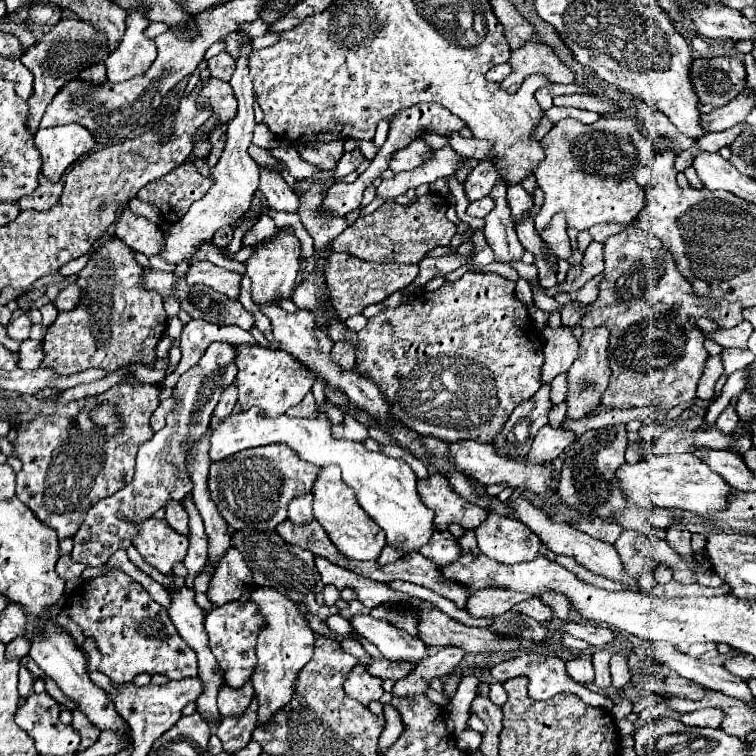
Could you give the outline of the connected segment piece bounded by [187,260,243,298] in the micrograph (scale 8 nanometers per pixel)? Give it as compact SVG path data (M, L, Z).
M207 260L195 262L187 270L187 282L189 284L205 284L211 286L213 290L227 294L229 298L239 298L239 288L241 288L241 274L239 272L229 272L225 268L219 268Z

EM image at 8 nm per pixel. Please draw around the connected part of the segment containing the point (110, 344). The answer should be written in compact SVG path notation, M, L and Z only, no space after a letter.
M111 238L99 252L89 260L89 264L79 272L77 284L83 290L81 304L69 312L59 312L57 320L49 326L45 344L45 360L41 366L55 368L57 374L75 374L85 368L105 368L115 370L129 362L153 364L155 346L163 338L167 328L167 314L163 310L163 300L157 292L149 292L141 286L143 268L135 262L131 248L127 248L119 238Z

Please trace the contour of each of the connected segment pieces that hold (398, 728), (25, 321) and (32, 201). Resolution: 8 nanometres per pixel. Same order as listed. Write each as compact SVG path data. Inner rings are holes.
M385 704L383 716L385 716L387 726L385 726L385 730L381 732L381 740L379 740L379 750L377 750L377 754L385 752L385 748L389 748L393 742L397 742L397 738L399 738L401 732L403 732L401 716L399 716L399 712L397 712L391 704Z
M25 310L23 314L19 314L19 316L9 324L7 336L9 336L9 338L15 338L15 340L25 340L25 338L29 338L29 334L31 334L31 326L33 326L33 322L31 322L31 318L29 318L29 310Z
M39 176L39 188L33 194L23 196L17 204L21 210L49 210L59 204L61 192L63 182L49 182L45 180L45 176Z

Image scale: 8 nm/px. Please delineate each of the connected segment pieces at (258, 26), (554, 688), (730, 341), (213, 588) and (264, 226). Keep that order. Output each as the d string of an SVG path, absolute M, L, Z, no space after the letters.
M255 20L255 22L249 22L249 24L241 24L239 28L245 30L245 32L249 32L249 36L253 36L253 38L265 36L269 32L269 24L263 22L263 20Z
M521 654L517 658L511 658L511 660L503 660L499 664L495 664L491 668L491 676L495 680L499 680L501 684L515 678L515 676L529 676L529 696L533 700L549 700L551 696L559 694L559 692L571 692L571 694L577 694L583 702L591 704L591 706L599 706L599 708L605 708L605 710L611 710L613 708L613 700L611 698L605 698L601 694L595 694L591 690L587 690L585 686L581 686L579 682L575 682L567 670L565 670L565 660L557 660L557 656L541 656L541 654Z
M743 320L735 328L729 328L729 330L717 328L717 330L710 333L703 332L703 334L706 339L715 340L723 348L747 348L747 340L751 332L753 332L753 326L747 320Z
M229 548L213 574L207 598L221 606L227 604L229 600L239 600L251 588L253 574L249 572L245 558L241 556L241 552L237 552L237 548Z
M263 214L263 216L259 216L257 224L255 224L251 230L247 230L247 234L245 234L245 238L243 238L243 246L253 246L253 244L261 242L263 238L273 236L275 232L277 232L275 220L273 220L271 216Z

